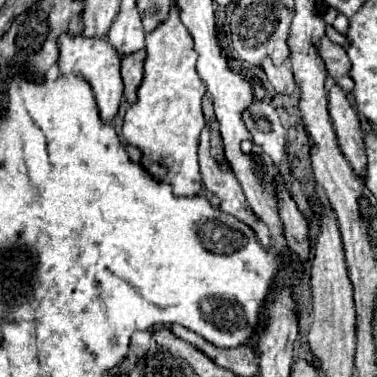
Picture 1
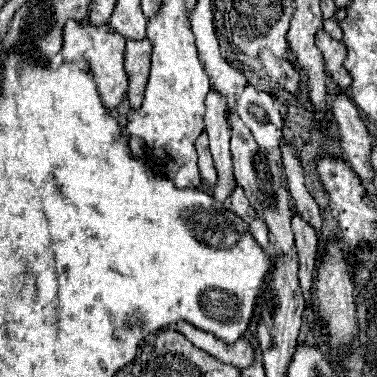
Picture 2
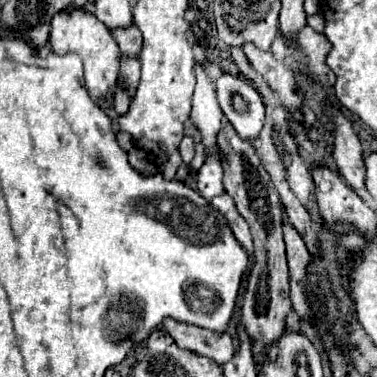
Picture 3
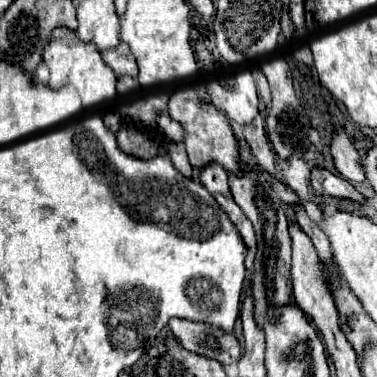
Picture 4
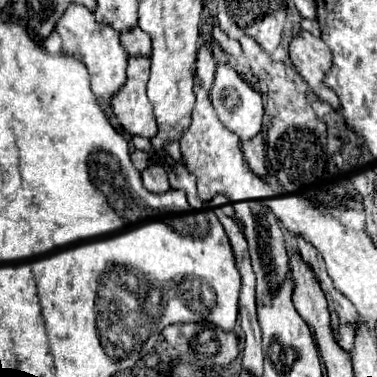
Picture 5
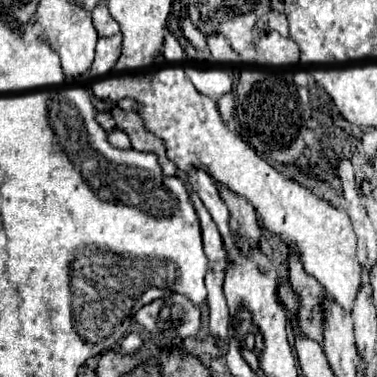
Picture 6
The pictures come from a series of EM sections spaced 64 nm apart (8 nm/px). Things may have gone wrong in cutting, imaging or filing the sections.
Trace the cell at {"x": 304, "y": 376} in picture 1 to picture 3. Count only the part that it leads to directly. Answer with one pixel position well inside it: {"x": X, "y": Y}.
{"x": 281, "y": 375}

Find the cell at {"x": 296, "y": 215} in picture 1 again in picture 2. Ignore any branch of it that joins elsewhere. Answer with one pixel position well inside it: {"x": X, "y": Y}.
{"x": 306, "y": 242}

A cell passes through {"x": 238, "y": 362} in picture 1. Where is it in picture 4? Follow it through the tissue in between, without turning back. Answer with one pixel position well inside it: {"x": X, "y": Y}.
{"x": 211, "y": 342}

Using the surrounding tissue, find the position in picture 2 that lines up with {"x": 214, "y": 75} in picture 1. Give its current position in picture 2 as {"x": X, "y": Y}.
{"x": 215, "y": 70}

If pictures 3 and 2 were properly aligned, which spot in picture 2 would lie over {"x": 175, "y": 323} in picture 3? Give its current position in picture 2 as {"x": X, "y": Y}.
{"x": 186, "y": 327}

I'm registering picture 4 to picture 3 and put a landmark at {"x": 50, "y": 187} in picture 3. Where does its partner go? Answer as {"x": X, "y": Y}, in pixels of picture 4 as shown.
{"x": 48, "y": 193}

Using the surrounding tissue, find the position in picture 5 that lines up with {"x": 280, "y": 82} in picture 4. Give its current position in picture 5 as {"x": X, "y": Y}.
{"x": 298, "y": 115}

